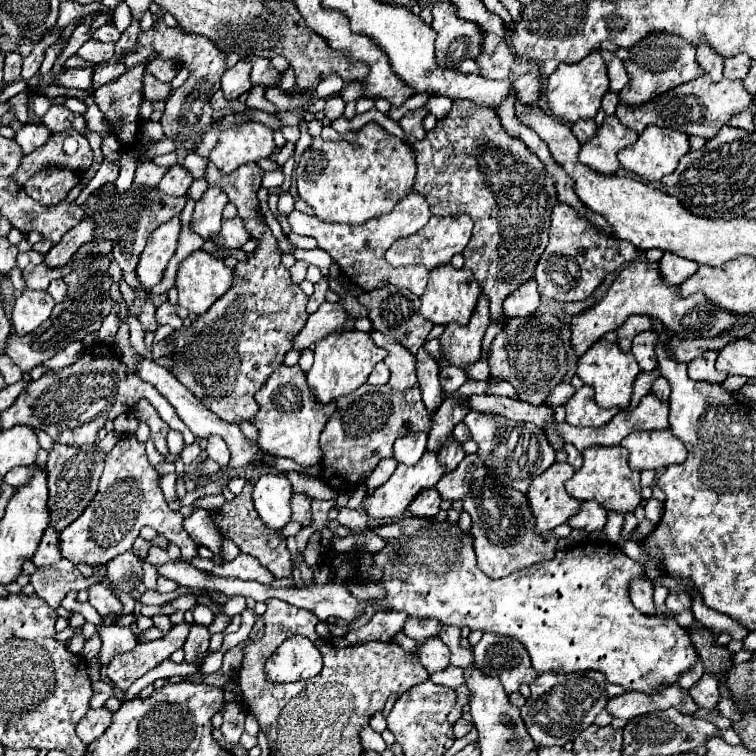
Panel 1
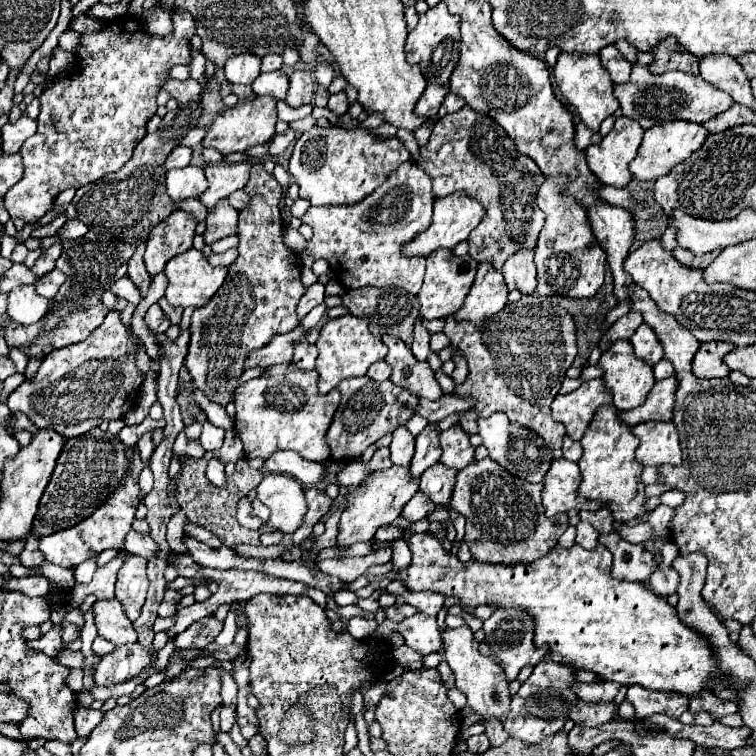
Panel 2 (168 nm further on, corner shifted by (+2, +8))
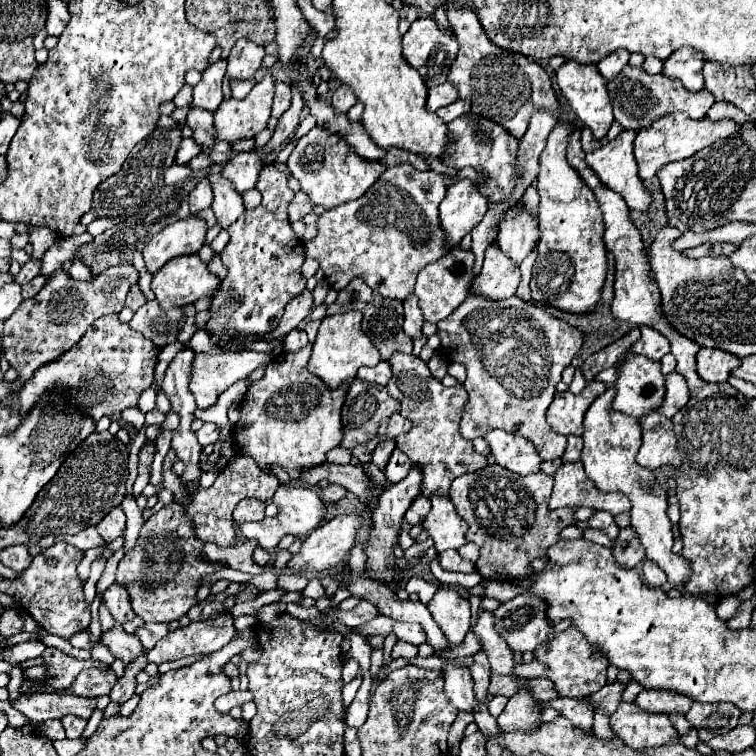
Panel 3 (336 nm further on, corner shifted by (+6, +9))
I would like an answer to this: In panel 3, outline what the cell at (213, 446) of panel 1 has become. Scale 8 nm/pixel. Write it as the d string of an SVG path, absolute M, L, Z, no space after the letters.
M204 423L204 425L196 431L196 437L198 437L198 443L200 443L202 447L206 447L206 445L212 445L212 443L216 443L216 441L220 439L220 429L218 429L214 423Z

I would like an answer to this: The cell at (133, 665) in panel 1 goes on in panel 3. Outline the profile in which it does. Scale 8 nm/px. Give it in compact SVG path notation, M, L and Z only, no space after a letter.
M86 669L74 679L74 683L70 685L70 693L76 697L96 699L102 695L108 695L110 689L116 685L116 681L118 679L116 679L114 671L102 673L100 669Z

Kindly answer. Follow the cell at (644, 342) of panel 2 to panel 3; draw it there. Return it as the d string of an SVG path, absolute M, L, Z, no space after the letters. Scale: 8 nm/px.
M640 327L640 341L632 347L634 353L644 355L650 361L660 361L670 351L670 341L652 327Z

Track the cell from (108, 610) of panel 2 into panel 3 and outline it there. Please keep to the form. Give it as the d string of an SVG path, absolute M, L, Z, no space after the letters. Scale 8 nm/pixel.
M120 625L112 627L110 631L102 633L102 643L110 649L110 653L120 659L124 665L130 665L140 653L142 653L142 643L138 641L136 635L126 633Z

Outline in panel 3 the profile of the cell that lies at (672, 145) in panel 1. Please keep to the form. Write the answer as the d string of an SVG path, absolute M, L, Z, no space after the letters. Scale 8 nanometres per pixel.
M672 113L666 115L654 123L650 123L646 129L640 129L634 139L634 157L640 169L640 179L652 179L664 165L674 163L678 159L686 159L700 149L712 145L716 139L724 139L730 135L738 135L742 131L742 125L736 125L730 119L722 121L710 121L708 117L702 117L698 121L690 119L686 113Z

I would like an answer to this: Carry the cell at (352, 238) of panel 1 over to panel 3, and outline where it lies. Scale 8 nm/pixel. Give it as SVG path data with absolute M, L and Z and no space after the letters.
M412 165L388 167L360 199L320 215L316 239L304 243L306 257L320 261L326 283L336 291L362 275L382 297L402 301L414 291L418 271L452 249L446 245L438 221L438 205L444 193L446 183L436 171L422 173Z

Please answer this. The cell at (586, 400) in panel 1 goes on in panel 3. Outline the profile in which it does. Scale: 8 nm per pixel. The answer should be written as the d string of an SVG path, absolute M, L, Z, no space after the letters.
M592 381L584 387L582 393L574 395L570 391L556 393L552 405L548 407L546 421L552 425L552 431L560 435L582 435L582 419L592 401L606 391L606 385L602 381Z

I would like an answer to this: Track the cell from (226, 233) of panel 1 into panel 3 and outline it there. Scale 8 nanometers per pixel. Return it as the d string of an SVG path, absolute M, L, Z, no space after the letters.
M212 167L210 171L210 185L214 189L214 203L212 209L216 213L218 225L222 225L224 229L228 225L232 225L244 211L244 203L242 203L242 195L234 193L234 187L230 185L230 181L226 181L220 175L220 167Z

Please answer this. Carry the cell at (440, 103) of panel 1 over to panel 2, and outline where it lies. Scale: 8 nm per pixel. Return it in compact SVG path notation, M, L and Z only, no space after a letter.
M448 92L446 98L444 98L444 102L442 102L442 106L440 106L440 110L438 110L438 118L442 118L444 114L452 114L452 112L460 110L464 104L466 104L464 98L460 98L460 96Z

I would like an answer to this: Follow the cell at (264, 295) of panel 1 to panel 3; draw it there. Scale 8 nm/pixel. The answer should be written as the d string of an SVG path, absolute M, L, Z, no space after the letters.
M264 165L256 183L262 193L262 203L256 209L246 209L238 221L226 229L230 241L220 253L222 263L228 267L228 277L220 283L212 301L208 331L216 337L224 335L266 335L278 327L286 305L306 289L302 275L304 243L292 231L288 221L288 203L294 191L286 183L286 173L274 165Z

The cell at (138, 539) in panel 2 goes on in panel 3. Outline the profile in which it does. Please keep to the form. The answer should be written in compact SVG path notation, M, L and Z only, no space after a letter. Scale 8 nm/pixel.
M118 507L118 509L110 511L110 513L106 515L106 521L102 521L102 525L98 525L96 529L98 529L100 537L102 537L104 541L108 541L108 543L114 541L118 535L122 535L124 529L126 529L126 519L124 519L124 515L122 515L122 509Z

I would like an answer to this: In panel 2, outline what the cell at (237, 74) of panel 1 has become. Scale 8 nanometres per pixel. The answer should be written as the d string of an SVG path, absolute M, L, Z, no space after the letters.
M238 54L232 56L224 66L226 78L232 84L252 84L260 74L260 58L254 54Z

